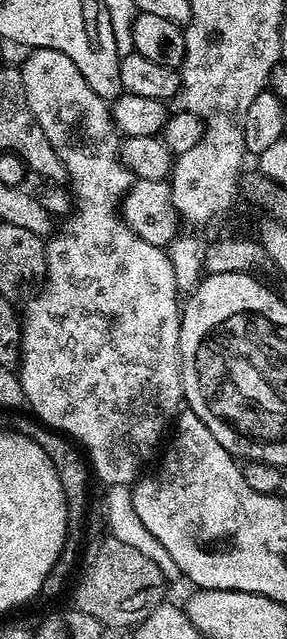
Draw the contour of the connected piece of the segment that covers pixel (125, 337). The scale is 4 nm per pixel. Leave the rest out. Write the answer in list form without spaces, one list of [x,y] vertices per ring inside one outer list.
[[[37,47],[31,52],[32,55],[25,63],[22,63],[20,67],[20,80],[24,86],[24,92],[26,93],[26,101],[30,105],[30,113],[34,113],[34,117],[38,121],[38,125],[42,129],[42,133],[46,133],[46,141],[50,141],[50,145],[54,149],[54,153],[58,153],[58,157],[62,161],[62,165],[66,165],[66,173],[68,174],[68,183],[72,191],[77,195],[76,199],[76,212],[65,221],[64,224],[59,224],[58,230],[47,240],[46,250],[48,252],[48,268],[44,274],[44,282],[42,289],[35,292],[34,297],[27,300],[26,306],[28,308],[22,311],[22,341],[20,342],[20,362],[18,364],[18,374],[20,376],[20,384],[24,390],[25,404],[30,408],[37,420],[43,423],[44,426],[52,428],[53,431],[59,431],[62,435],[67,435],[69,439],[75,441],[86,452],[86,458],[90,464],[91,470],[101,479],[105,485],[132,485],[141,478],[144,466],[148,463],[148,458],[156,451],[156,446],[160,443],[160,438],[164,434],[169,434],[170,428],[173,426],[174,420],[179,416],[182,408],[185,406],[184,401],[184,386],[182,385],[182,369],[180,368],[180,317],[182,314],[182,292],[176,287],[174,281],[174,265],[170,261],[167,250],[162,247],[155,247],[150,245],[150,241],[144,241],[142,237],[130,229],[124,224],[124,217],[122,214],[122,200],[124,195],[132,188],[134,182],[134,176],[132,171],[125,163],[120,162],[120,147],[122,144],[122,136],[116,129],[116,123],[112,120],[112,112],[110,110],[109,100],[98,97],[98,93],[94,93],[94,89],[90,89],[90,85],[86,83],[86,77],[82,77],[82,73],[78,71],[78,65],[74,65],[74,61],[70,61],[70,57],[66,57],[66,53],[58,53],[58,49],[46,49],[45,47]]]

